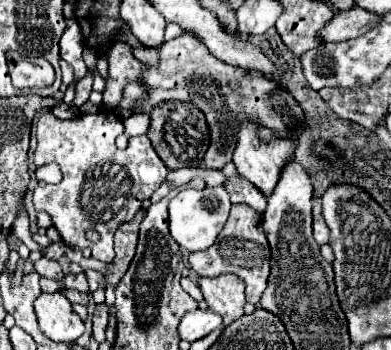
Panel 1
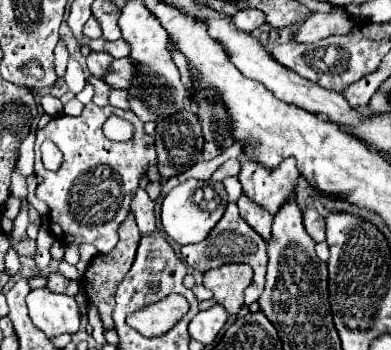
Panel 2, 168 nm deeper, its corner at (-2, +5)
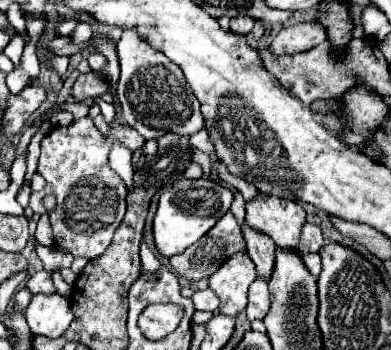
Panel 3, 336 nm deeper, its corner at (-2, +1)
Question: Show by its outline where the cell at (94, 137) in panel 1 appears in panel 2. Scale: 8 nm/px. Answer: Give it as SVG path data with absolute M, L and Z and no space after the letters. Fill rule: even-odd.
M94 103L84 105L82 115L78 117L68 117L68 115L58 115L54 119L50 119L50 123L44 129L36 131L36 175L44 177L42 183L36 189L36 197L42 199L48 207L50 207L50 229L54 233L54 237L62 243L62 245L70 245L70 243L90 243L98 249L98 253L110 253L114 249L114 245L118 243L118 227L120 223L126 219L126 215L130 213L130 201L134 197L134 191L140 183L140 177L146 175L146 167L150 163L156 163L156 149L154 149L154 139L144 131L144 123L140 119L136 119L136 115L132 111L124 111L111 105L105 107L96 107ZM111 115L124 117L126 121L130 121L132 125L136 125L136 133L130 141L118 143L118 141L110 141L104 137L102 133L102 125L104 121ZM50 139L58 145L58 149L64 155L62 167L58 171L46 171L42 161L40 161L40 145Z

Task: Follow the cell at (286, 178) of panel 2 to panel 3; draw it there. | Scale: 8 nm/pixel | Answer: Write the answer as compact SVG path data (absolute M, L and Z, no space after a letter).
M258 195L256 199L246 201L246 223L272 237L278 247L296 249L304 221L304 207L292 199Z

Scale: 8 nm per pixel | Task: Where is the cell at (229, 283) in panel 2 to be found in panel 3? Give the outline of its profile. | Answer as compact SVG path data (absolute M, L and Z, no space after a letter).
M246 253L228 259L212 277L210 289L220 297L220 313L236 317L244 311L248 287L256 279L256 269Z

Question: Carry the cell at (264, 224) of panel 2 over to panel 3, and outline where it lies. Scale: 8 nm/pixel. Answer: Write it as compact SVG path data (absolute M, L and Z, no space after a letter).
M248 223L242 225L242 233L244 233L246 245L248 245L248 255L256 265L256 273L264 275L268 279L268 275L272 275L276 245L272 243L272 239L268 239L268 235L262 235L260 231L252 229Z

